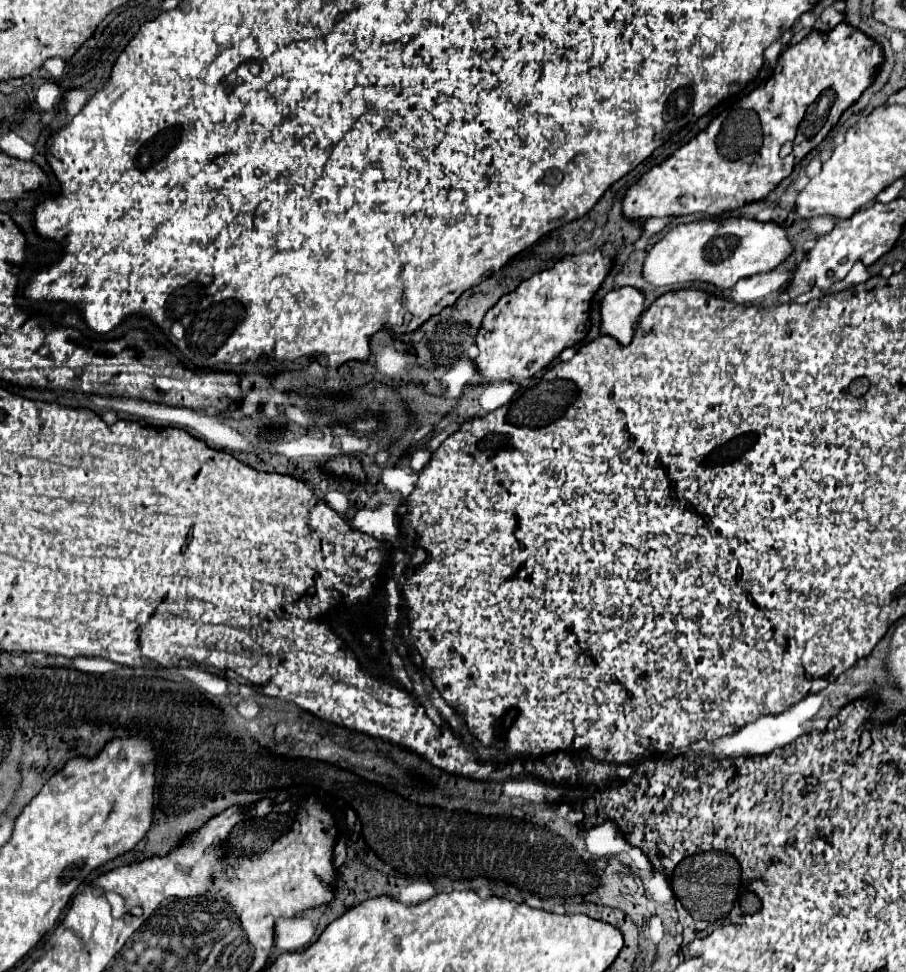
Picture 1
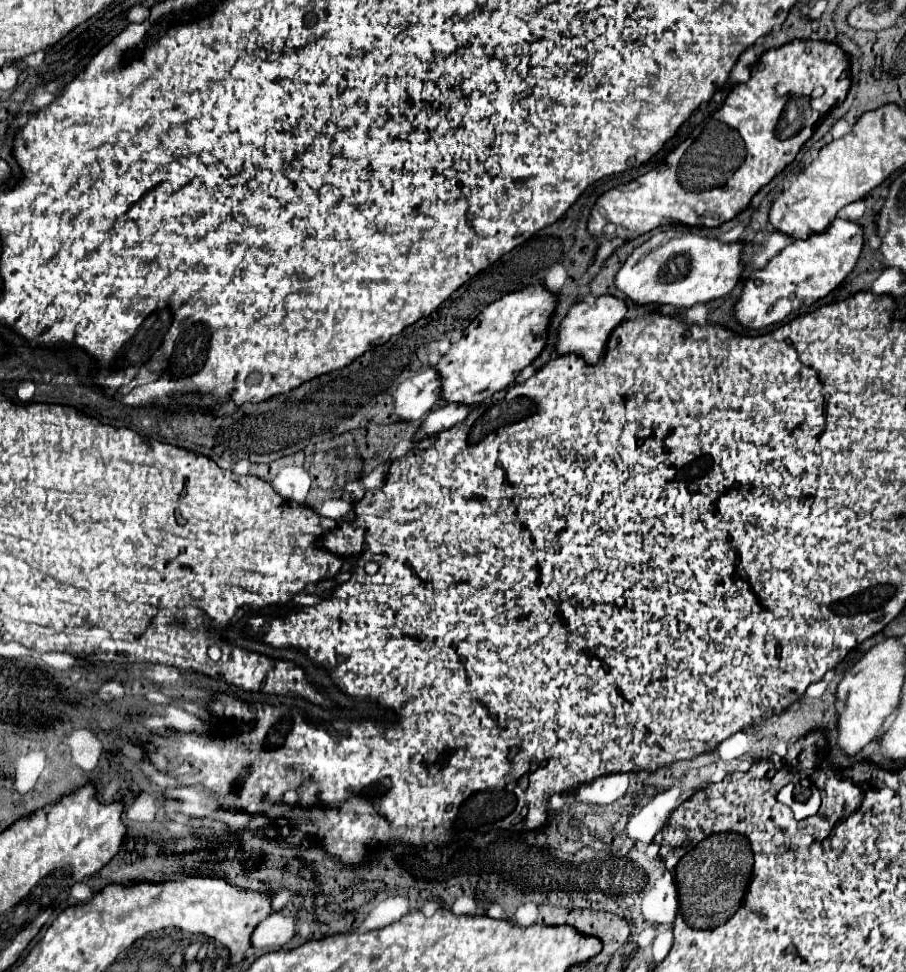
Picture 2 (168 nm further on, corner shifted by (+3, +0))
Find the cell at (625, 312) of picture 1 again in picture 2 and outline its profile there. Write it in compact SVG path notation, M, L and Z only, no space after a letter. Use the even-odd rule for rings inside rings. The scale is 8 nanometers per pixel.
M597 296L583 302L577 302L569 308L565 318L561 320L557 328L557 340L555 340L555 352L559 356L565 354L577 354L585 360L585 364L597 364L603 356L603 346L613 330L613 326L621 324L623 316L627 314L627 304L613 296Z

